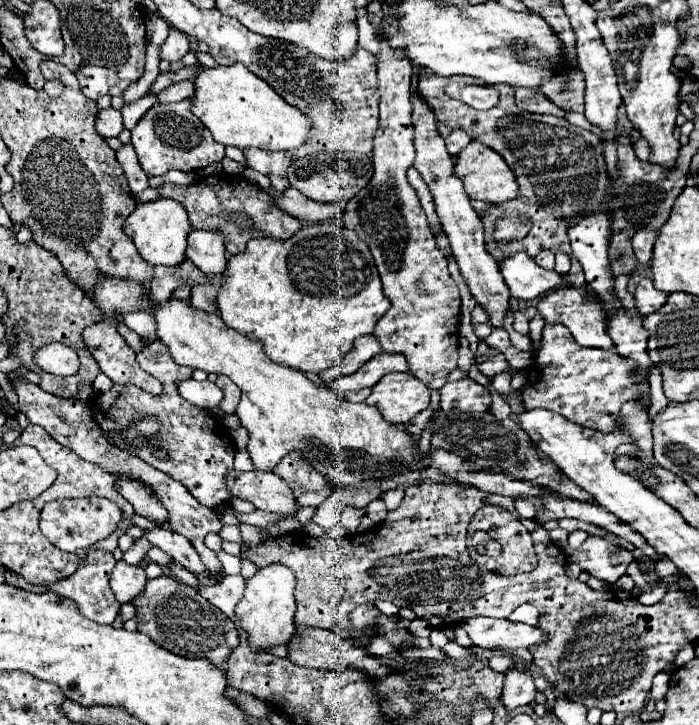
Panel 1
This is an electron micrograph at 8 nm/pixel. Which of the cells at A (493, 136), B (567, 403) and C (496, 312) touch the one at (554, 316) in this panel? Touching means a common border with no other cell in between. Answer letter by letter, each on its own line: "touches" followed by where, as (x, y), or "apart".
A: touches (579, 287)
B: touches (575, 339)
C: apart

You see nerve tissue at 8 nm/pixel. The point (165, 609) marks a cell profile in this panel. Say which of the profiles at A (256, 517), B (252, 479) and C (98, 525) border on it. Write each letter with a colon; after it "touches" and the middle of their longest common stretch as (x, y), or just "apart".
A: apart
B: apart
C: apart

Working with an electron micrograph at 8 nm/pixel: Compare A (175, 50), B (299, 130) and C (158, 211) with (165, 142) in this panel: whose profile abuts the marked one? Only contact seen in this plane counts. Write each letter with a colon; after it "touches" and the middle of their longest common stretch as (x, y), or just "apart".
A: apart
B: touches (204, 125)
C: apart

